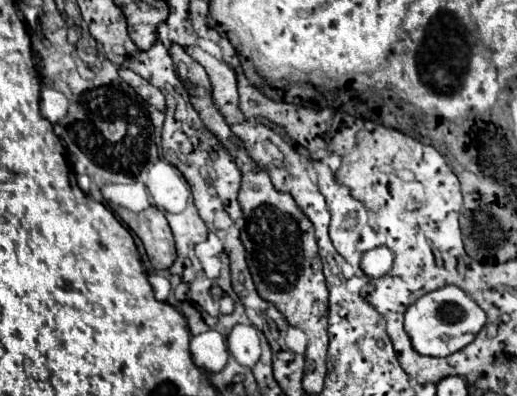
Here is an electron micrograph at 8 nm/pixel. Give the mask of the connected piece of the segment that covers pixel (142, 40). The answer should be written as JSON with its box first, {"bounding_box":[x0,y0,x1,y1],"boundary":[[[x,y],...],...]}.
{"bounding_box":[130,29,156,49],"boundary":[[[134,29],[134,33],[130,33],[130,37],[132,37],[132,41],[136,43],[136,47],[138,49],[148,49],[154,41],[156,41],[156,35],[150,35],[150,33],[140,33],[138,29]]]}

